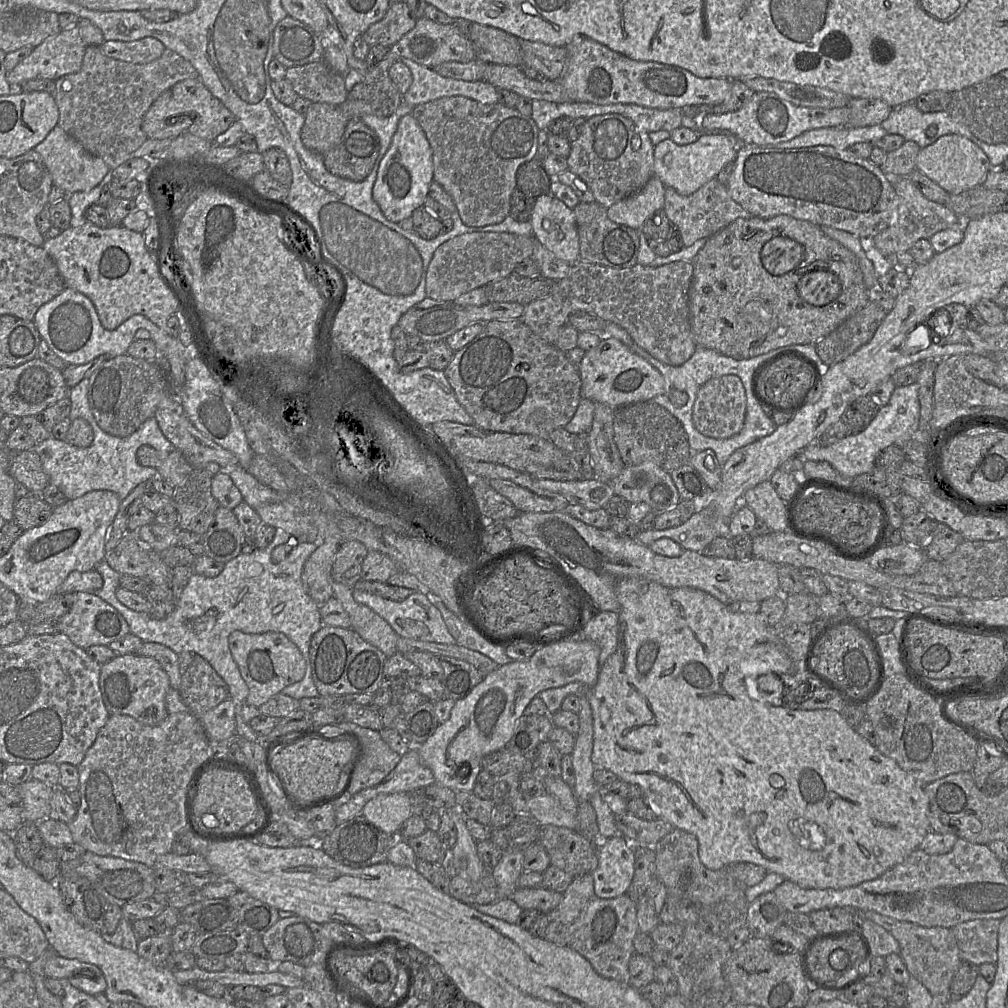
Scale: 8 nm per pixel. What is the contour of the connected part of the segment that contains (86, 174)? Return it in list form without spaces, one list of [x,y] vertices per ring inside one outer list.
[[[58,125],[51,130],[34,150],[42,158],[52,177],[53,185],[64,190],[66,194],[90,191],[102,181],[110,170],[109,166],[101,158],[86,151],[77,140]]]

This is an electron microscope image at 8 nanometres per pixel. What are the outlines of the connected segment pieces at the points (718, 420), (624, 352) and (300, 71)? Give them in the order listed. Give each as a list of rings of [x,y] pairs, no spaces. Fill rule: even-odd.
[[[723,375],[707,381],[698,391],[693,407],[695,428],[705,436],[725,439],[737,434],[743,427],[746,414],[746,395],[740,378]]]
[[[615,338],[601,340],[595,348],[586,351],[578,364],[578,371],[581,377],[581,397],[613,409],[652,400],[664,387],[660,372]]]
[[[323,60],[286,68],[285,79],[291,83],[298,96],[311,102],[340,105],[348,99],[344,77],[333,71]]]

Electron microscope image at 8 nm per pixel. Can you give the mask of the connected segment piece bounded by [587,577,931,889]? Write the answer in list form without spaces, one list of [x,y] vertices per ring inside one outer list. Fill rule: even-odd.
[[[625,577],[618,580],[614,590],[620,604],[618,646],[601,666],[596,684],[587,690],[593,716],[591,761],[595,769],[611,771],[618,779],[638,785],[657,819],[694,834],[698,839],[700,861],[706,868],[719,870],[735,863],[749,862],[763,867],[767,873],[777,873],[801,888],[842,889],[876,879],[918,849],[931,830],[929,797],[924,790],[926,784],[903,770],[895,760],[883,755],[858,734],[839,712],[789,707],[788,702],[794,702],[795,699],[783,696],[783,682],[776,692],[768,693],[768,689],[760,692],[757,680],[763,674],[780,675],[785,682],[785,689],[788,683],[808,689],[809,674],[792,658],[781,637],[781,629],[769,626],[760,612],[733,612],[715,597],[694,588],[667,588],[653,581]]]

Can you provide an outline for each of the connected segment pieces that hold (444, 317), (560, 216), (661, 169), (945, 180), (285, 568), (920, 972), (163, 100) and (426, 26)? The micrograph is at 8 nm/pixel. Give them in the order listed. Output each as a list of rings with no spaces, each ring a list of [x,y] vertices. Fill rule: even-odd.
[[[426,297],[402,315],[398,326],[409,336],[417,336],[425,341],[444,341],[473,323],[487,324],[493,320],[521,319],[525,306],[516,302],[487,302],[481,306],[460,306],[454,301],[440,301]]]
[[[542,194],[537,197],[530,215],[530,223],[533,237],[557,258],[566,261],[570,265],[575,264],[579,260],[576,217],[573,210],[562,201],[551,194]]]
[[[706,131],[700,132],[695,142],[686,145],[678,145],[671,138],[665,139],[654,146],[654,175],[666,187],[673,188],[681,195],[690,195],[716,178],[724,166],[734,163],[738,145],[725,134]]]
[[[945,134],[934,143],[921,148],[916,169],[946,190],[949,194],[981,186],[992,168],[988,156],[974,142],[958,134]]]
[[[276,529],[272,542],[266,548],[256,548],[249,554],[240,553],[225,564],[219,575],[206,577],[193,574],[182,589],[175,609],[164,619],[154,619],[149,613],[131,610],[117,599],[121,575],[106,560],[99,562],[94,569],[103,578],[103,586],[95,593],[125,618],[130,633],[143,642],[163,644],[177,654],[194,652],[207,660],[228,685],[229,698],[236,706],[235,714],[241,715],[249,689],[229,648],[228,638],[233,631],[285,634],[298,647],[305,660],[305,675],[301,681],[284,688],[281,693],[296,700],[319,696],[312,679],[310,642],[323,623],[320,606],[305,591],[301,578],[304,564],[316,548],[315,543],[302,542],[286,531]],[[209,611],[215,611],[216,615],[209,615]],[[192,620],[204,622],[207,627],[195,632],[192,630]]]
[[[861,911],[861,914],[864,919],[873,921],[892,934],[899,943],[900,956],[910,975],[928,989],[939,1006],[945,1006],[950,1001],[951,981],[962,962],[952,930],[945,927],[923,927],[874,911]]]
[[[191,78],[176,83],[158,96],[144,115],[141,127],[147,138],[151,139],[176,138],[181,134],[192,134],[207,141],[214,141],[235,120],[235,115],[199,78]]]
[[[423,16],[416,21],[413,29],[390,47],[390,51],[385,57],[391,65],[400,58],[413,60],[432,69],[444,62],[470,62],[476,58],[476,52],[461,25],[440,24]]]

